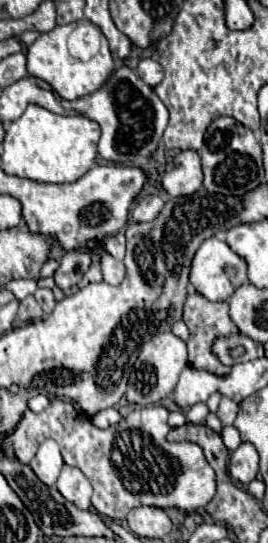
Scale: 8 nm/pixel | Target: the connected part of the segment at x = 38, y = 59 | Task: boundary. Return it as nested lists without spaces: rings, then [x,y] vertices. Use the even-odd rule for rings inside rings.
[[[77,22],[67,24],[67,26],[55,26],[51,32],[41,34],[27,48],[27,72],[31,76],[43,78],[65,100],[77,100],[77,98],[83,98],[85,94],[93,94],[93,90],[99,90],[109,80],[109,74],[113,74],[113,70],[115,70],[115,62],[111,58],[111,52],[109,52],[109,46],[107,46],[105,38],[101,40],[99,54],[93,56],[87,62],[81,62],[81,60],[77,60],[69,54],[67,36],[71,34],[71,30],[75,26],[77,26]]]

